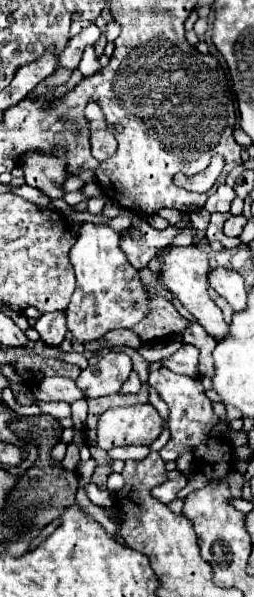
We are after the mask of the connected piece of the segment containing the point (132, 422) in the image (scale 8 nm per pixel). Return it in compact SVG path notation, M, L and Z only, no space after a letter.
M136 404L128 408L112 408L98 420L98 446L110 450L114 446L146 444L150 446L164 430L164 420L152 404Z

